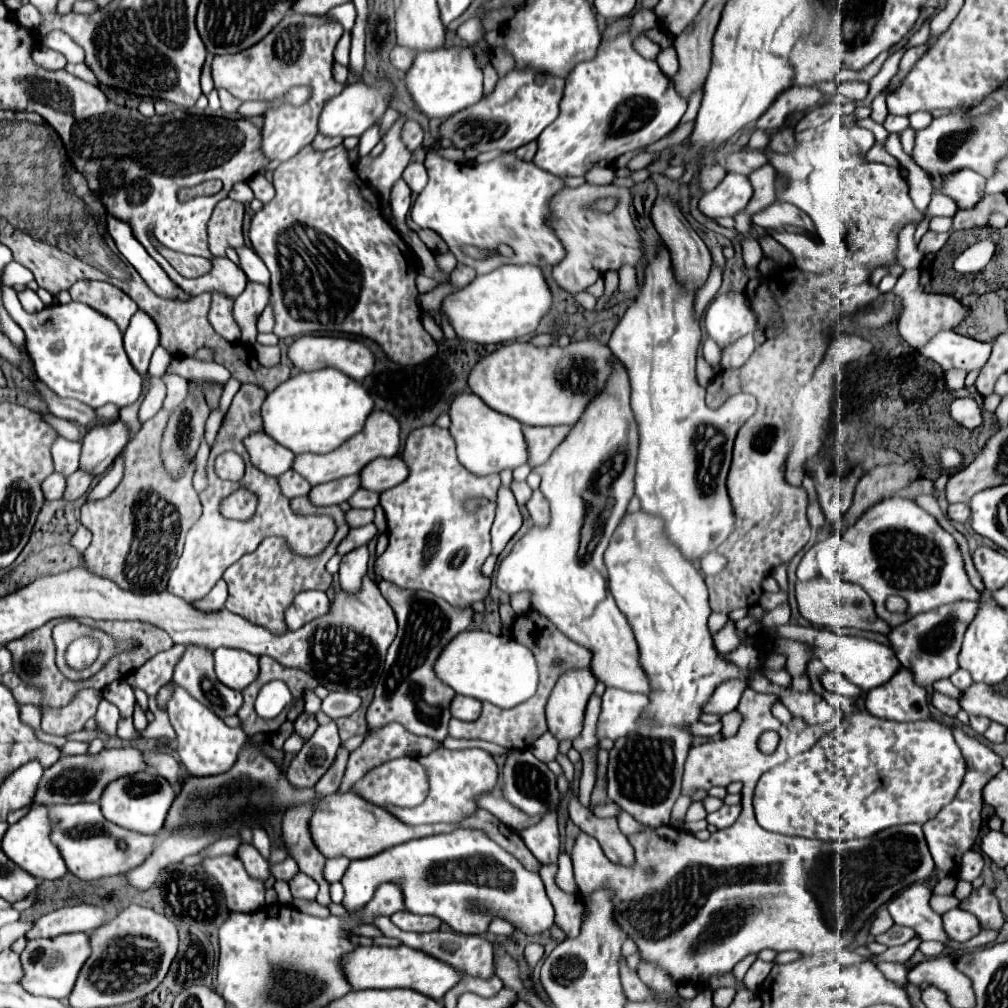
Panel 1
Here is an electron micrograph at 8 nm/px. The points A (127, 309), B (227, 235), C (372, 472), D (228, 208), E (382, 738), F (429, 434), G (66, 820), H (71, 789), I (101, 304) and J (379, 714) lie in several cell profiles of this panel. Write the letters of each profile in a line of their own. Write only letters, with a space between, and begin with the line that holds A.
A I
B D
C
E
F
G
H
J

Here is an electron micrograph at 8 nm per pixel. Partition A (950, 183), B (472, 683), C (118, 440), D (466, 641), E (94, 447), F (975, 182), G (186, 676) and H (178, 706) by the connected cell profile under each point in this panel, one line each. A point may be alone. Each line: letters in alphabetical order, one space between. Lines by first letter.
A F
B D
C E
G
H

